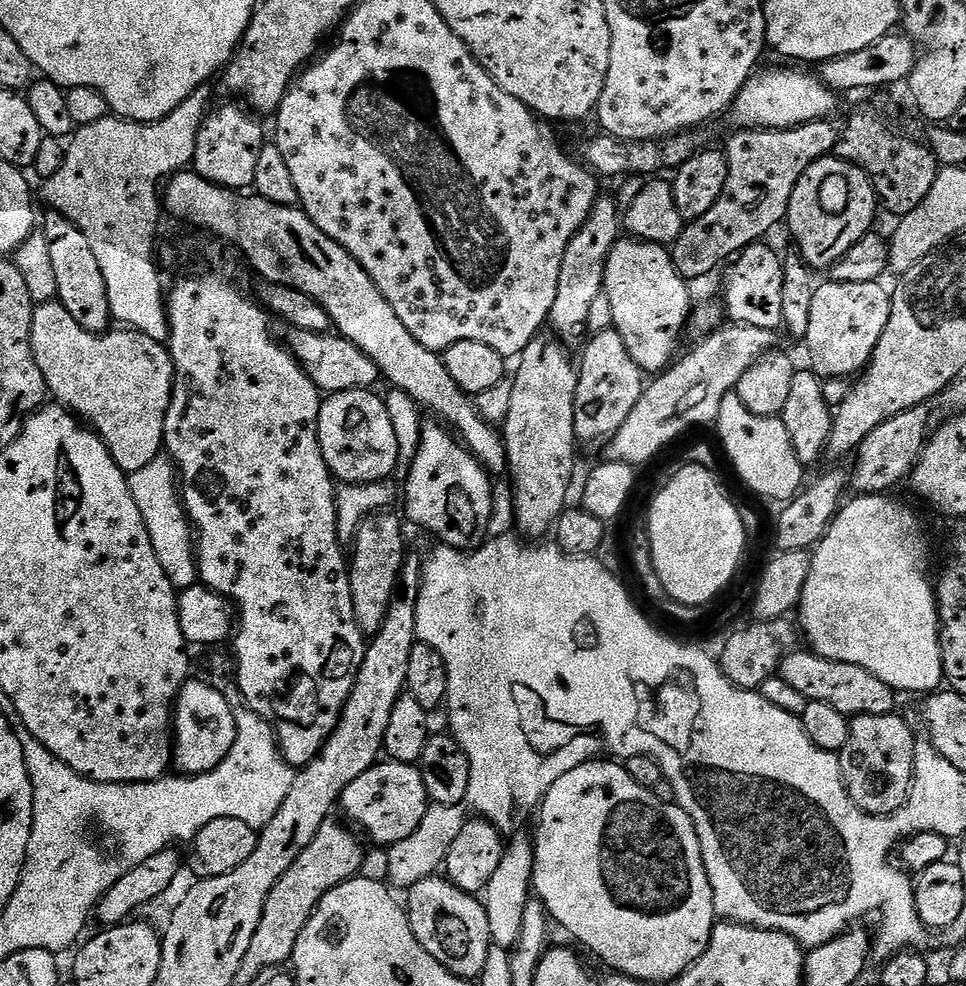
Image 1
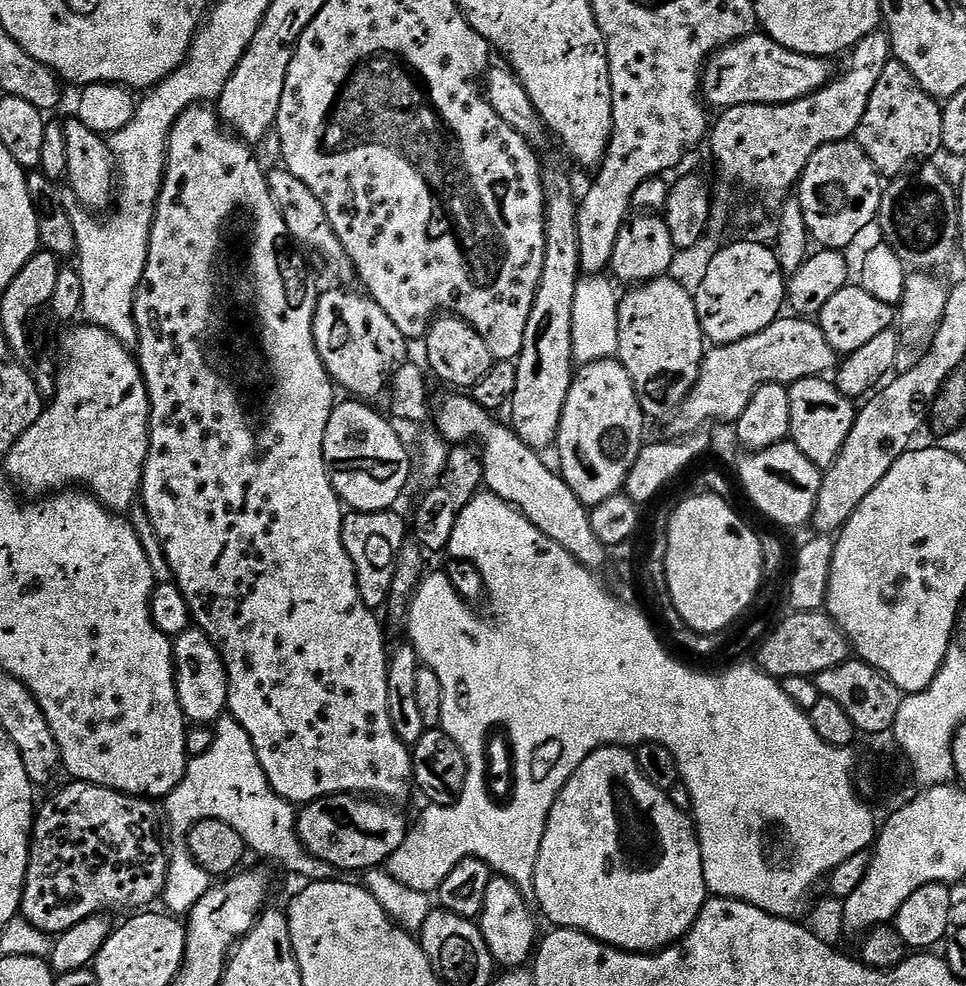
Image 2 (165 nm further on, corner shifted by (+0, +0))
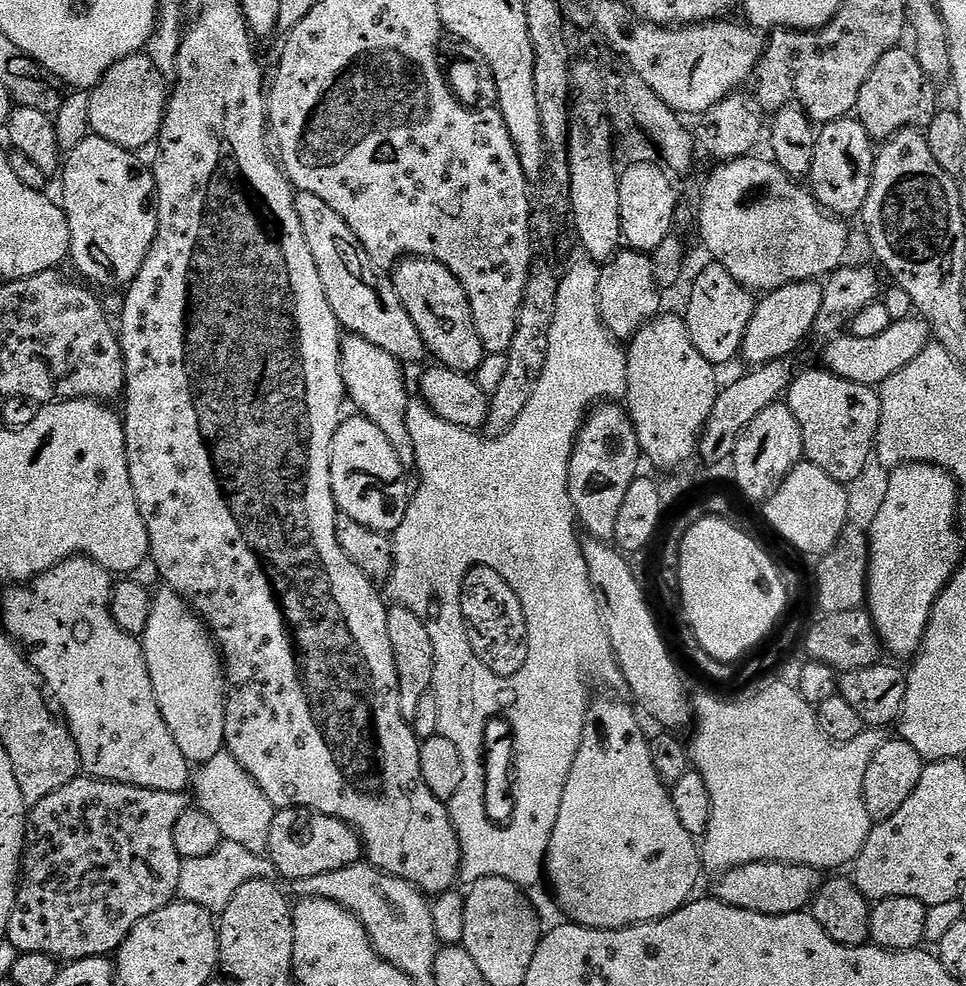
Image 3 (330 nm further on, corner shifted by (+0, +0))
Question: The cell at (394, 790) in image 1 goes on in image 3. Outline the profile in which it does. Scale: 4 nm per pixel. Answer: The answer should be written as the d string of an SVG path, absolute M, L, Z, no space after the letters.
M281 808L272 819L266 856L272 860L281 877L285 876L290 882L297 882L326 874L327 871L338 871L352 864L361 863L362 845L356 829L338 818L324 816L320 812L313 812L310 808Z

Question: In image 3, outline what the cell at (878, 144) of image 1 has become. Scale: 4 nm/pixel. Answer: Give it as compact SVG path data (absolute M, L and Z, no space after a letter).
M901 46L890 50L882 54L882 58L878 58L878 66L870 70L870 78L866 78L862 94L858 94L855 119L876 142L886 141L895 132L907 128L923 129L938 111L936 88L932 84L935 84L933 77L924 73L911 47Z

